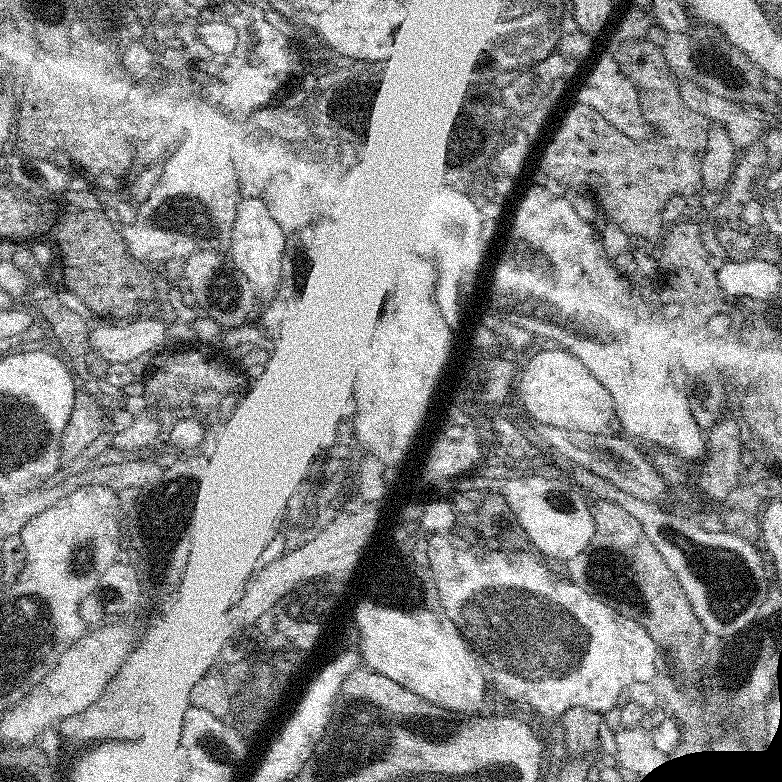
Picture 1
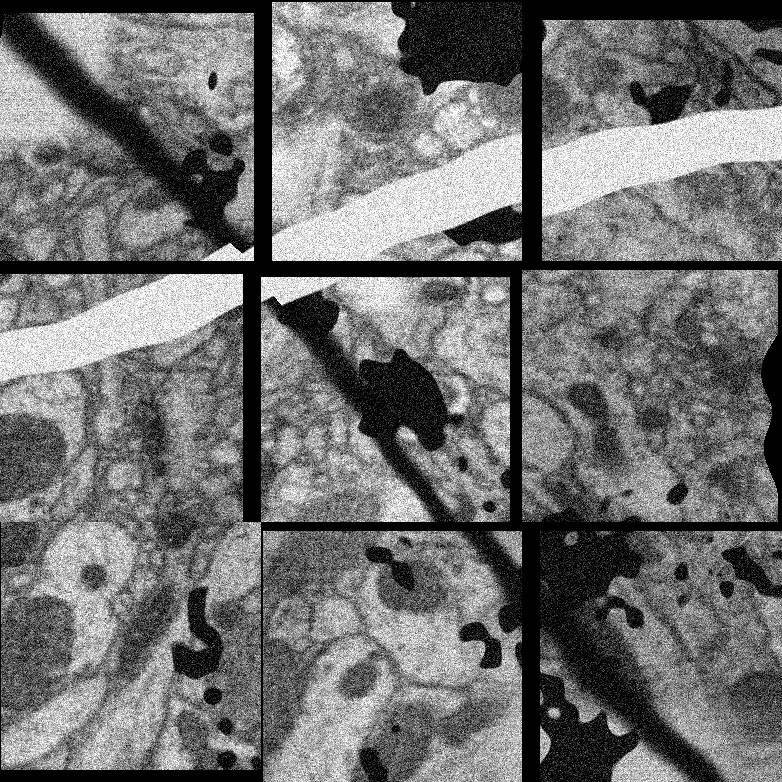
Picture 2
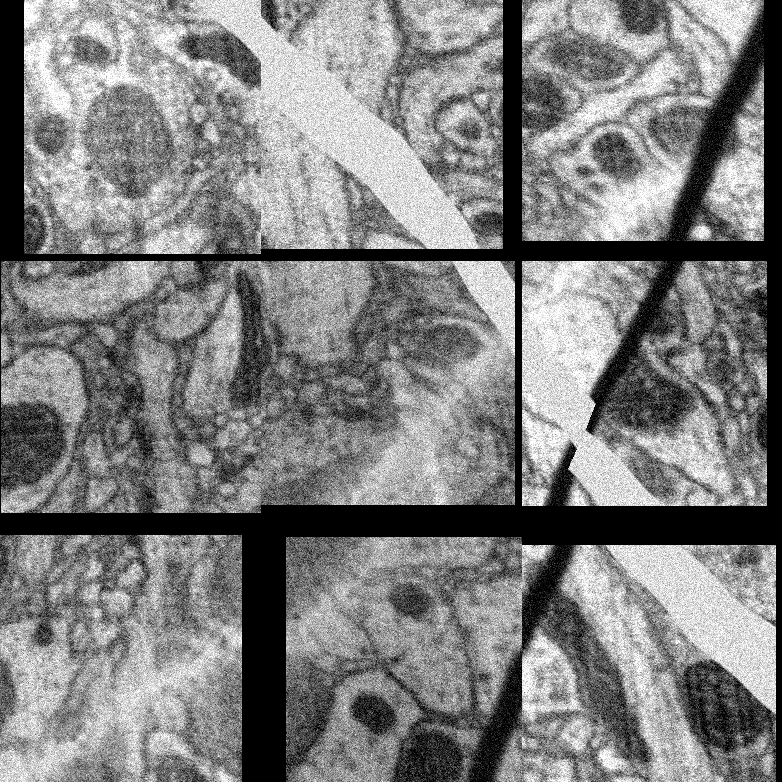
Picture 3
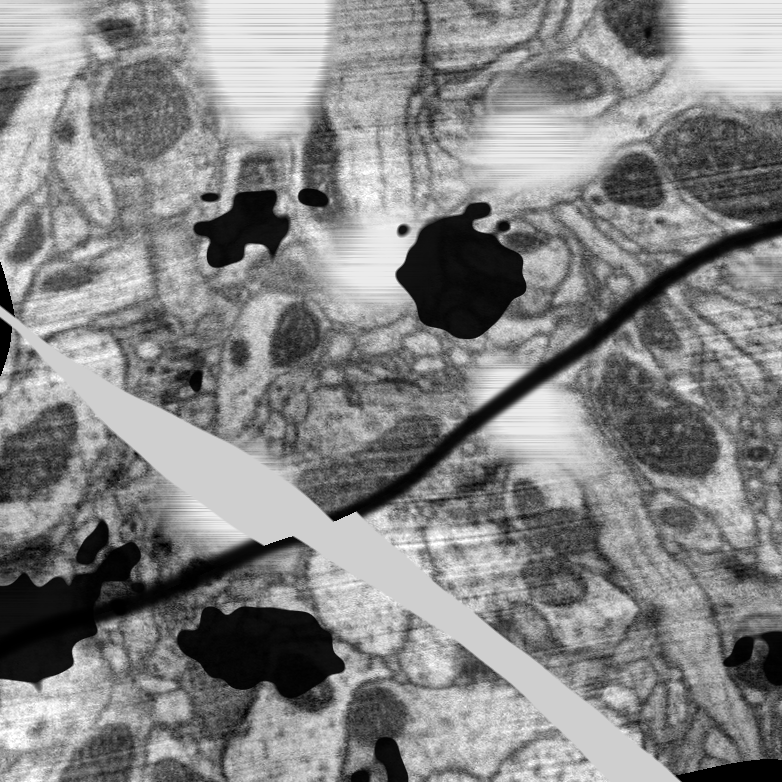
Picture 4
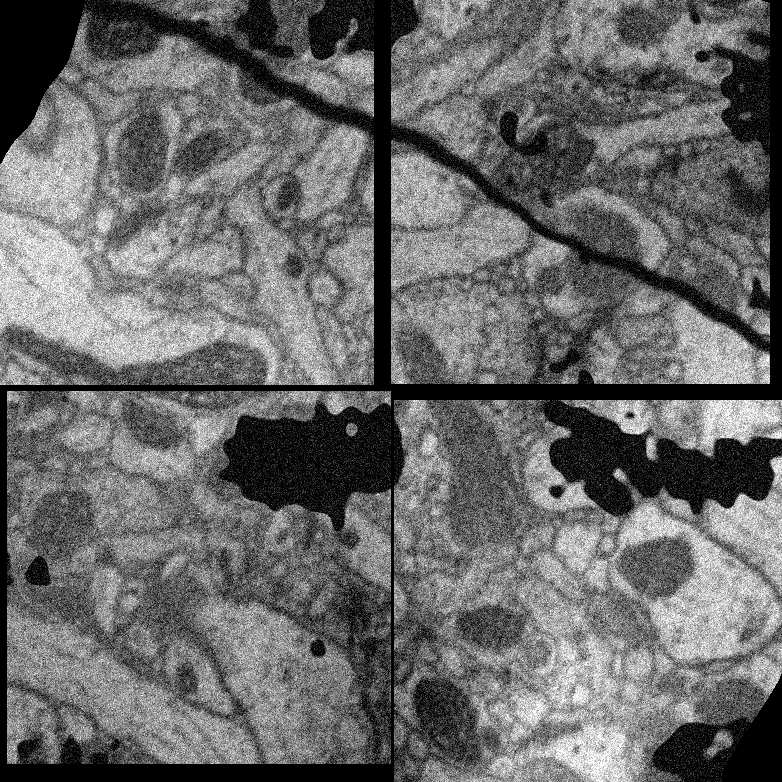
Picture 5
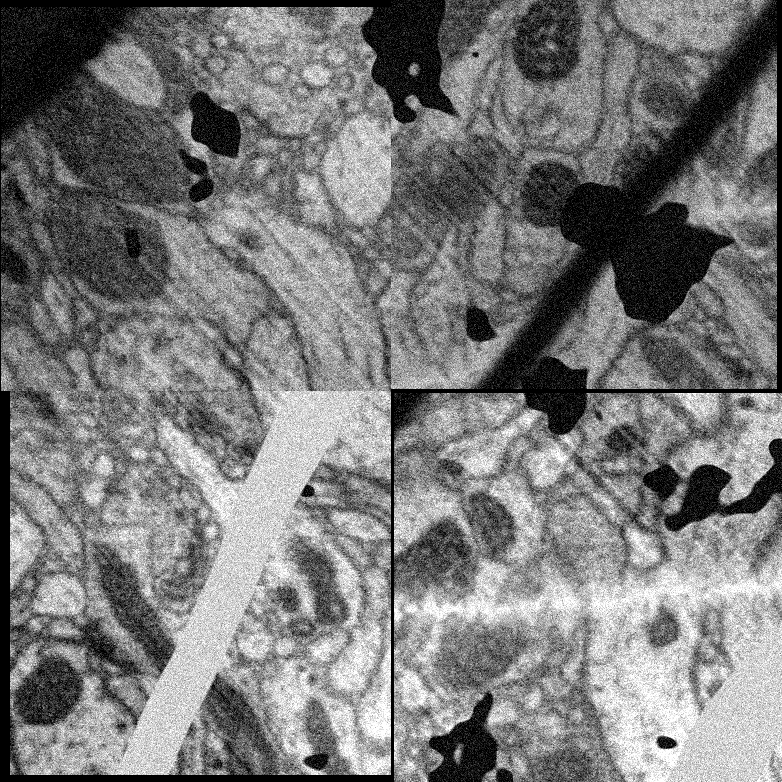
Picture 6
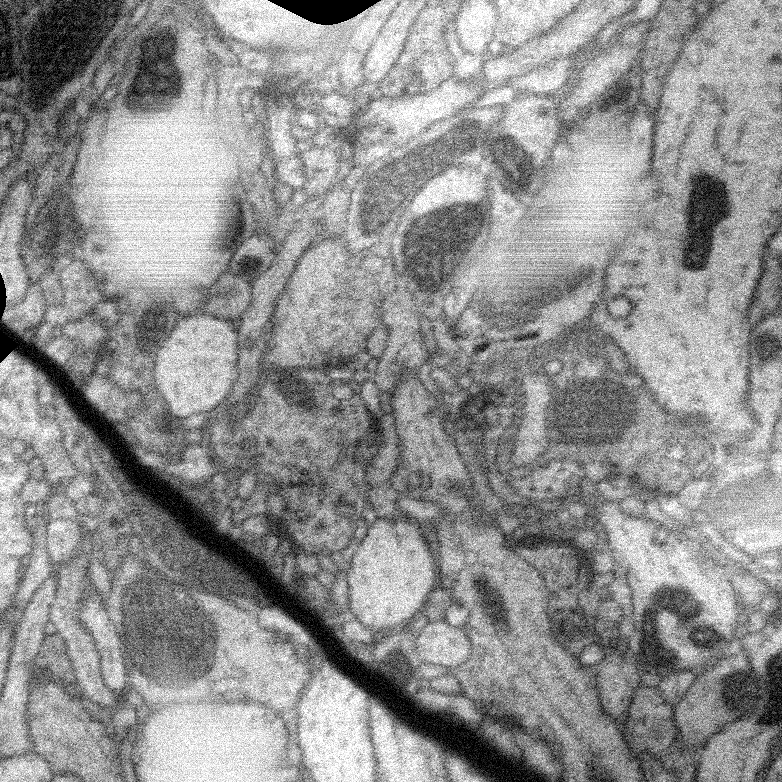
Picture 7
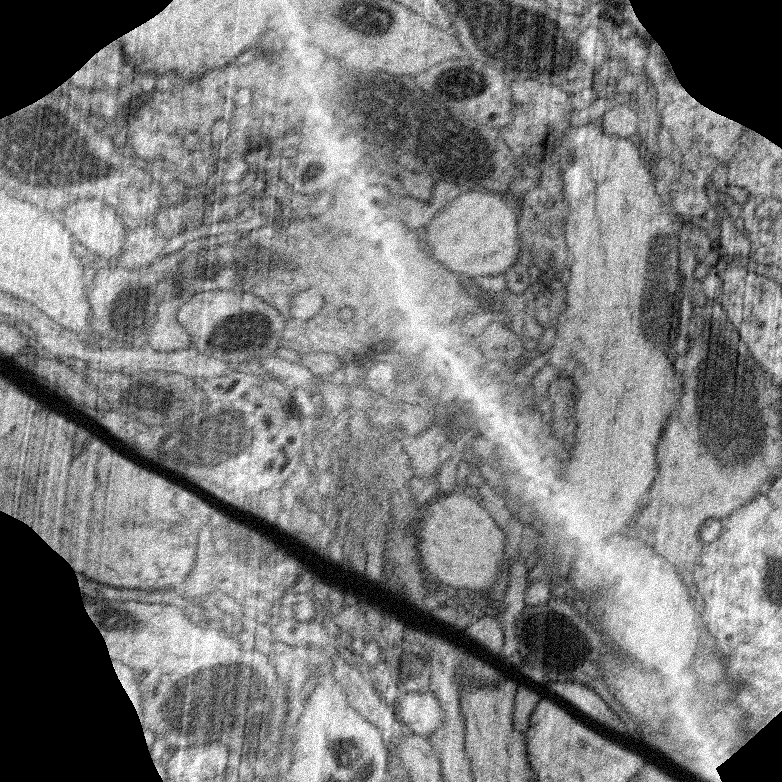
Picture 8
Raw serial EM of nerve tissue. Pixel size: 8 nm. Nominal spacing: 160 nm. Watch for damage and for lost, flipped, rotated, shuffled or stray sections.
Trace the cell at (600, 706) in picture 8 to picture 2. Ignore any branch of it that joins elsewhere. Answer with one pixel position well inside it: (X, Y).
(349, 684)

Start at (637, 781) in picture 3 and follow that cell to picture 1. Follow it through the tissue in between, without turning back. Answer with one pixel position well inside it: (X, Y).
(636, 749)

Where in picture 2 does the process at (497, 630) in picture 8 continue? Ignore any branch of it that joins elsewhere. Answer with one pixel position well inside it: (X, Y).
(334, 616)

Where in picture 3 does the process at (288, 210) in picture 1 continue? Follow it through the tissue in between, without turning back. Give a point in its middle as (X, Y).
(253, 189)

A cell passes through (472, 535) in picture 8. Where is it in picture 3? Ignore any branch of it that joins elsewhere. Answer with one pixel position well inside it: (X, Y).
(412, 625)

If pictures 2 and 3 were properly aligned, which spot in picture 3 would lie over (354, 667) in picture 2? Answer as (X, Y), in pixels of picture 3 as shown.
(372, 688)

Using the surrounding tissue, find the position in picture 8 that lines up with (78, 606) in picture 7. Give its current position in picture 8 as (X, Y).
(779, 349)

